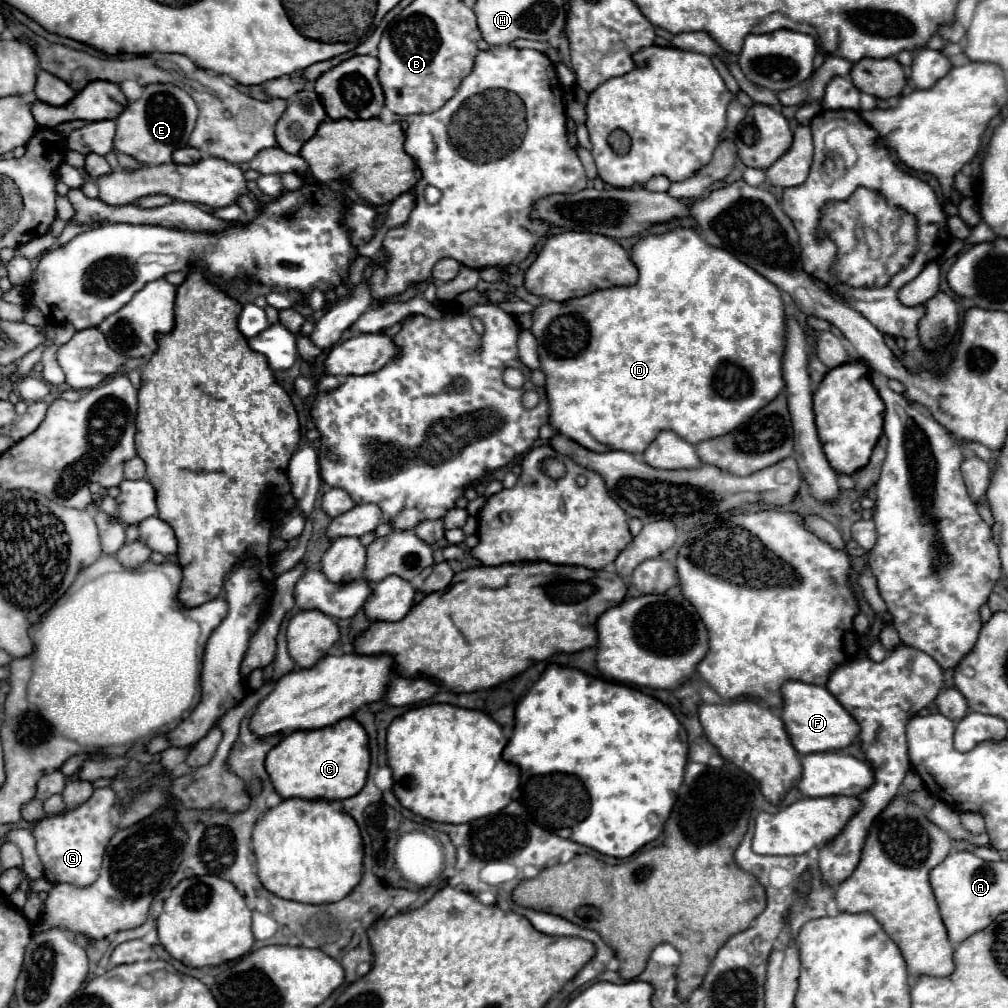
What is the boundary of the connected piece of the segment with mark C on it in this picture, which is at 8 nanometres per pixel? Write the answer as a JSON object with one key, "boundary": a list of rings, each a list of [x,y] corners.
{"boundary":[[[344,718],[320,730],[296,730],[266,756],[266,772],[282,798],[344,800],[356,796],[366,782],[368,768],[368,736],[354,718]]]}

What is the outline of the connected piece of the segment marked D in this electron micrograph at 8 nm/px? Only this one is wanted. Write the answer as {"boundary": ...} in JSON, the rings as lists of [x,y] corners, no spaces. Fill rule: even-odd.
{"boundary":[[[674,228],[664,234],[648,234],[646,238],[640,238],[630,250],[630,260],[638,268],[636,284],[596,290],[588,296],[570,298],[566,302],[544,302],[534,310],[534,324],[530,330],[538,338],[540,362],[542,370],[546,372],[550,422],[560,434],[572,438],[574,442],[594,452],[624,450],[632,454],[642,454],[646,450],[646,444],[650,444],[650,440],[654,440],[654,436],[658,436],[658,432],[662,430],[672,430],[686,442],[698,444],[702,440],[710,440],[714,436],[722,436],[734,430],[738,424],[746,422],[750,416],[754,416],[754,412],[758,412],[758,408],[764,408],[770,400],[774,400],[774,396],[784,390],[782,356],[786,348],[786,308],[780,290],[768,280],[764,280],[758,272],[744,266],[738,258],[734,258],[734,262],[724,262],[722,258],[734,256],[724,248],[710,246],[706,240],[702,240],[696,228]],[[738,348],[746,348],[744,358],[738,358]]]}

